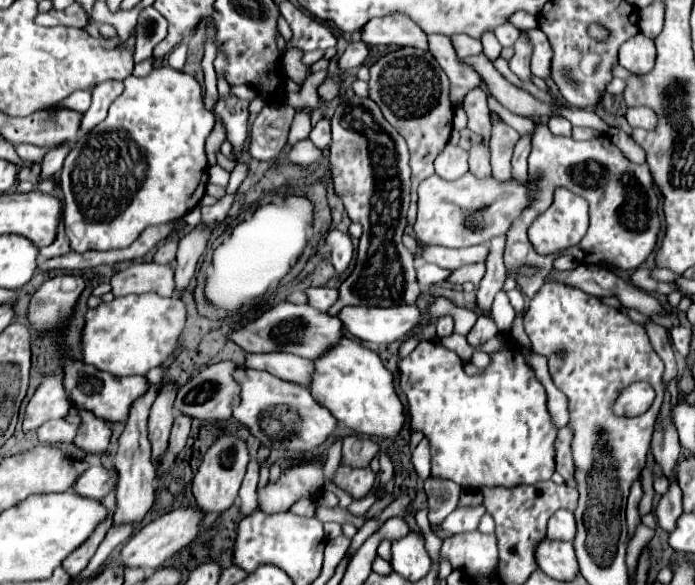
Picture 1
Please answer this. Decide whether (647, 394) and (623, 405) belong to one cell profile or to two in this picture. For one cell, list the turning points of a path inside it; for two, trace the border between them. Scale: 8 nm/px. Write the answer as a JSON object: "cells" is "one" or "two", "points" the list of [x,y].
{"cells":"one","points":[[633,396]]}

